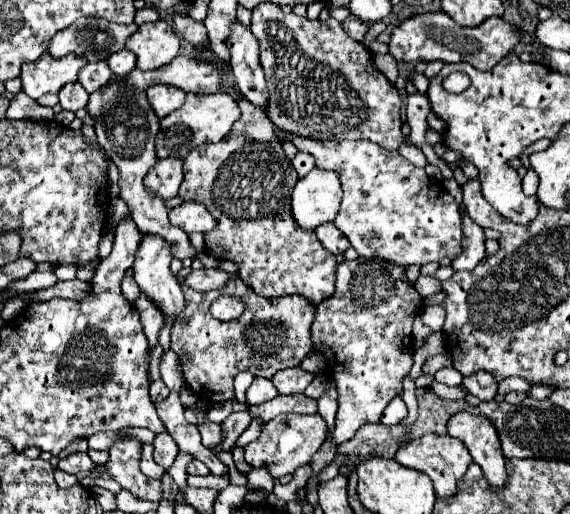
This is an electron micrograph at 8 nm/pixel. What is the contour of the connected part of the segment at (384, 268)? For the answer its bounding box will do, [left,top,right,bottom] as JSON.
[312,257,424,445]

